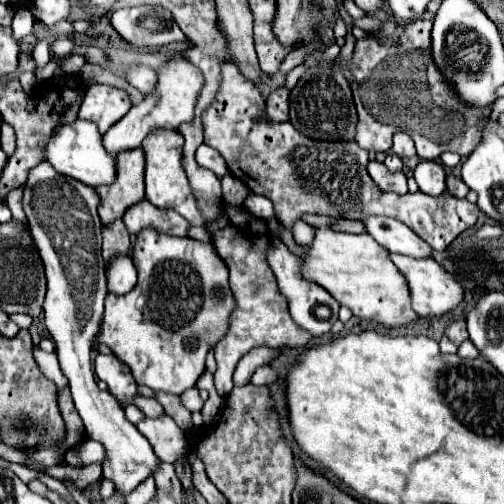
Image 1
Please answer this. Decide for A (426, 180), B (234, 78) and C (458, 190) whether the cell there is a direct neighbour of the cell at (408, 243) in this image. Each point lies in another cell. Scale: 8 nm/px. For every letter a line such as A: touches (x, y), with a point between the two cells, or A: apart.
A: apart
B: touches (404, 223)
C: apart

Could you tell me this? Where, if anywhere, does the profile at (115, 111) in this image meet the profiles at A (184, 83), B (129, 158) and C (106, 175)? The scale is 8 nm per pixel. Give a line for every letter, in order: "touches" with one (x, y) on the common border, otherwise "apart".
A: touches (118, 120)
B: apart
C: touches (93, 122)

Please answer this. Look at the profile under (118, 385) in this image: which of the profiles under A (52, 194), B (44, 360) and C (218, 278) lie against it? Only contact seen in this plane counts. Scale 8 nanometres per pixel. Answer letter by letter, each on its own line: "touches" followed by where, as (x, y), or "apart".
A: touches (116, 398)
B: apart
C: touches (127, 366)

